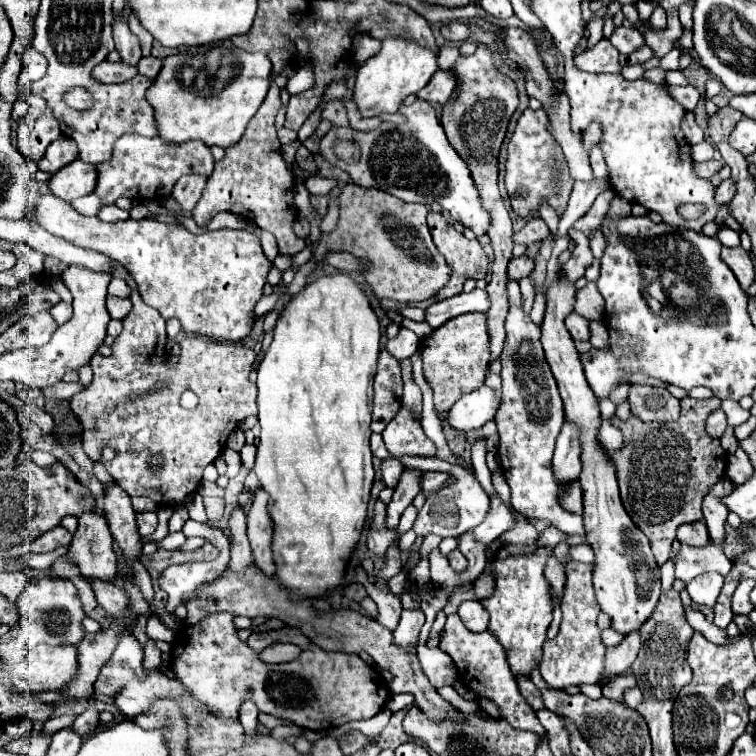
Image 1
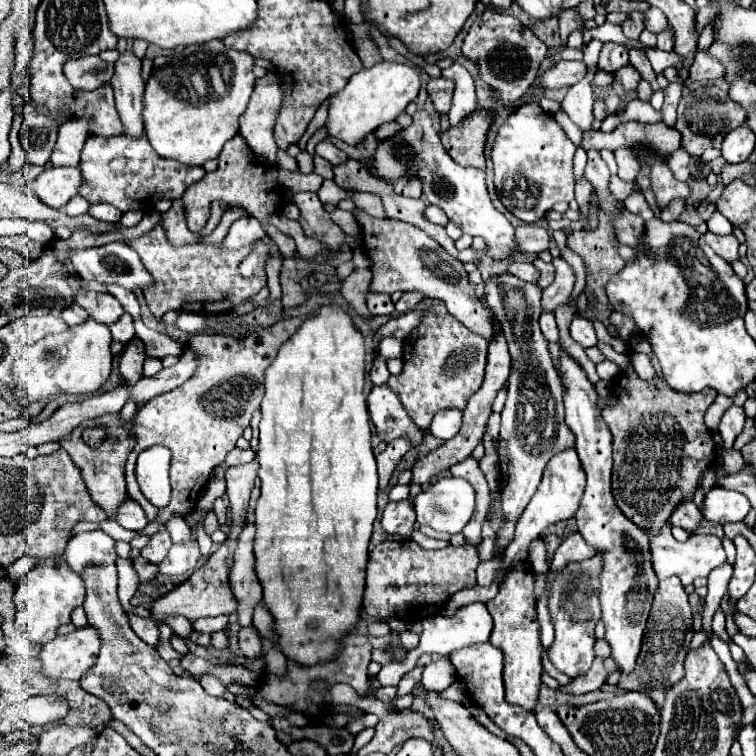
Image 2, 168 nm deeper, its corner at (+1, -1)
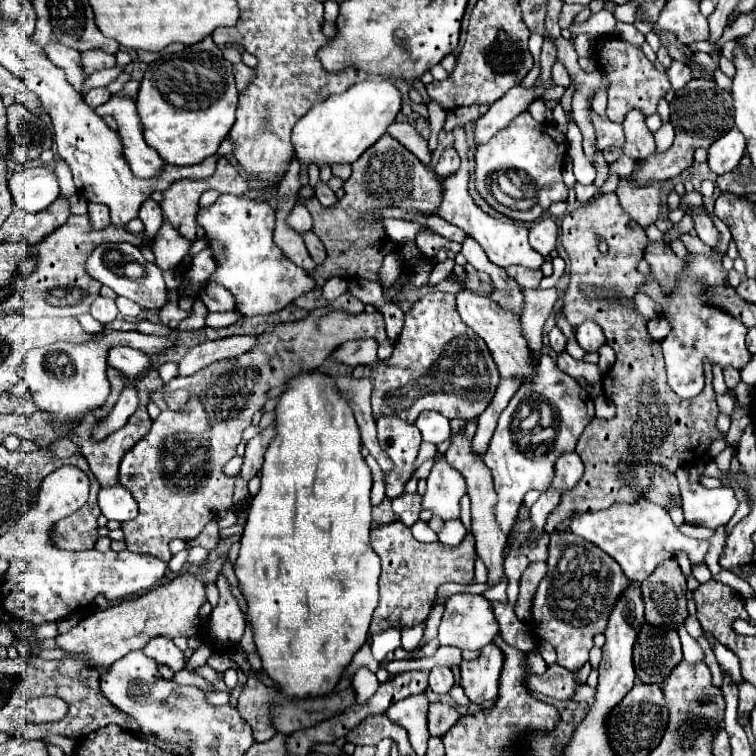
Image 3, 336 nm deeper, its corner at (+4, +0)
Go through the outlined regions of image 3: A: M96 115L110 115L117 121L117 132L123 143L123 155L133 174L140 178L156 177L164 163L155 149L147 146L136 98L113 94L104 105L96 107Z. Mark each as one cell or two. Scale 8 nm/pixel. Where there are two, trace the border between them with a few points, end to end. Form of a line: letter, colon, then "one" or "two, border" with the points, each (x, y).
A: one

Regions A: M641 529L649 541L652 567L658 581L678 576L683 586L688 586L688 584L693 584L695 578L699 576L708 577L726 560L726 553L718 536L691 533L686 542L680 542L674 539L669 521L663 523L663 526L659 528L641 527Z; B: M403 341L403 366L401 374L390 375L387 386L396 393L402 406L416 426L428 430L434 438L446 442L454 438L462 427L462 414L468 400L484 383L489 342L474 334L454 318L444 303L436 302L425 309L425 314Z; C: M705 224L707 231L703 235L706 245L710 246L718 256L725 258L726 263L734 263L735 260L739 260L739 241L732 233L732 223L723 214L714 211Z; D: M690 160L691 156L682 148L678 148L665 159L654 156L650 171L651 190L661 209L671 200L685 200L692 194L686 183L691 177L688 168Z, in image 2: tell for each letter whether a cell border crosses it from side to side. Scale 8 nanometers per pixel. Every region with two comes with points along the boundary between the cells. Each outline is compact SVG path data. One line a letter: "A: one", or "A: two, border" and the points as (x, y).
A: one
B: two, border (462, 411), (454, 408), (440, 409), (430, 419), (427, 429)
C: two, border (707, 229), (721, 235), (732, 234)
D: two, border (665, 159), (664, 162), (669, 171), (677, 179), (685, 182)

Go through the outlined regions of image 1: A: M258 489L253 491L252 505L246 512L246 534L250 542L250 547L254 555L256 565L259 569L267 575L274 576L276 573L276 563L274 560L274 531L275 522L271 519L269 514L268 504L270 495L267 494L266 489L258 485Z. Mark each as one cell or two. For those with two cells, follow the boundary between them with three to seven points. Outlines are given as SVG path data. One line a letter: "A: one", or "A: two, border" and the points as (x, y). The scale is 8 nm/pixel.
A: one

